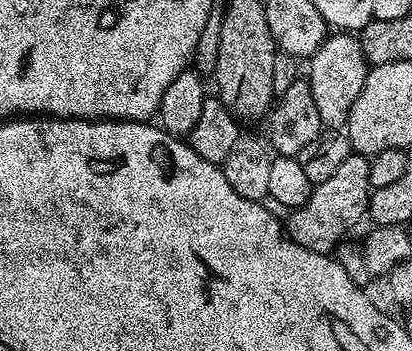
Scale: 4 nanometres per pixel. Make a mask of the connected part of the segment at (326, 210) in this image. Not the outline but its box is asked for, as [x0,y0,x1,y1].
[287,152,369,254]

